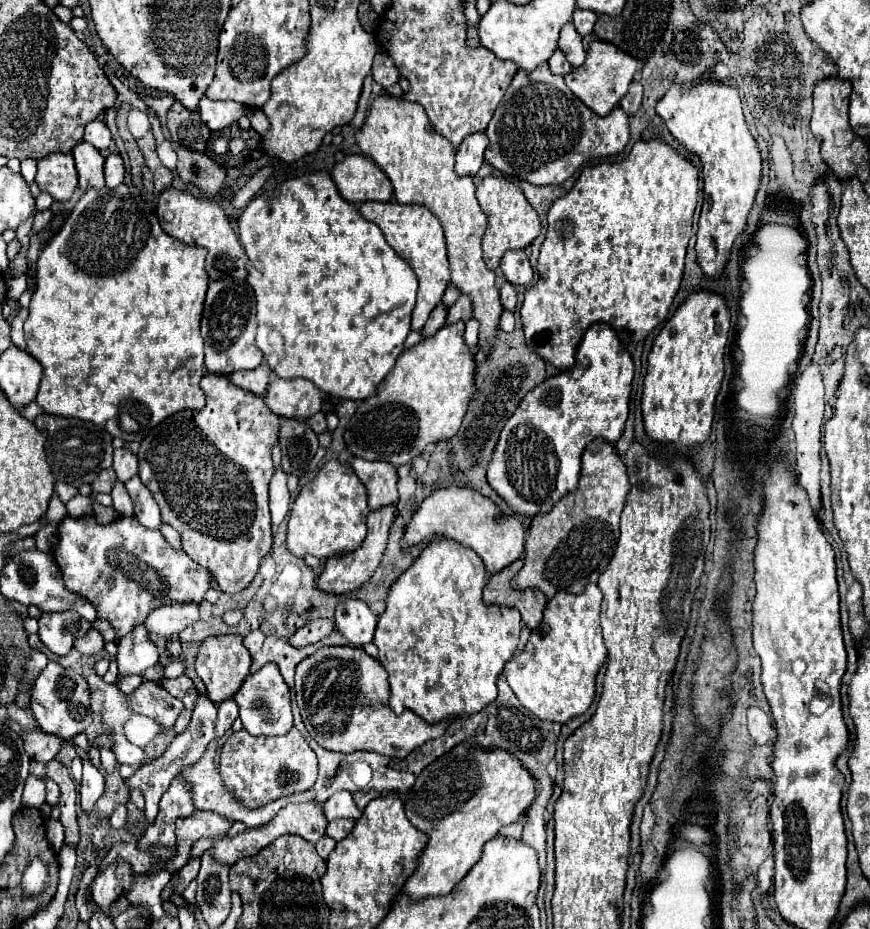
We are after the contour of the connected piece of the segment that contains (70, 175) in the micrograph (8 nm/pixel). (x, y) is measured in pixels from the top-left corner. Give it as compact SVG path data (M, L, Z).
M51 153L37 163L37 185L57 201L67 201L77 189L77 169L71 153Z

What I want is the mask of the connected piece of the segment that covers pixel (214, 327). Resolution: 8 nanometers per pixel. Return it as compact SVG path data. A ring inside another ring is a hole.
M243 279L211 281L201 319L207 371L217 375L229 375L231 371L259 367L263 353L255 345L255 333L257 333L257 315L255 315L255 293L251 285Z

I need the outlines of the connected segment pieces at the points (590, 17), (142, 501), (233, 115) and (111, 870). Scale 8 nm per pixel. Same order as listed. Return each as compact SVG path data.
M577 9L575 15L573 15L573 25L577 29L579 35L589 35L593 31L593 25L595 25L595 13L593 11L583 11L583 9Z
M139 477L135 479L129 479L125 483L129 495L131 495L131 501L133 501L133 507L135 507L135 517L139 523L143 523L143 527L151 527L151 529L157 529L161 525L161 515L159 515L159 507L151 495L151 491L141 483Z
M203 97L199 103L199 115L211 131L221 131L245 117L247 109L235 101L211 101Z
M115 865L97 873L91 891L93 891L93 899L95 899L97 907L105 909L105 907L111 907L115 903L115 899L123 893L123 887L115 877Z

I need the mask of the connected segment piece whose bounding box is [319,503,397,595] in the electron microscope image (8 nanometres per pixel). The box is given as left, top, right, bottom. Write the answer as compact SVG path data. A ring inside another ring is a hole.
M395 503L371 511L367 515L367 537L363 539L363 543L357 549L345 553L345 555L329 557L325 561L325 571L319 575L319 589L339 595L339 593L349 593L349 591L355 591L357 587L361 587L361 583L365 583L375 573L375 569L377 569L379 561L381 561L381 555L383 555L385 545L387 545L389 527L393 523L395 513L397 513L397 505Z

